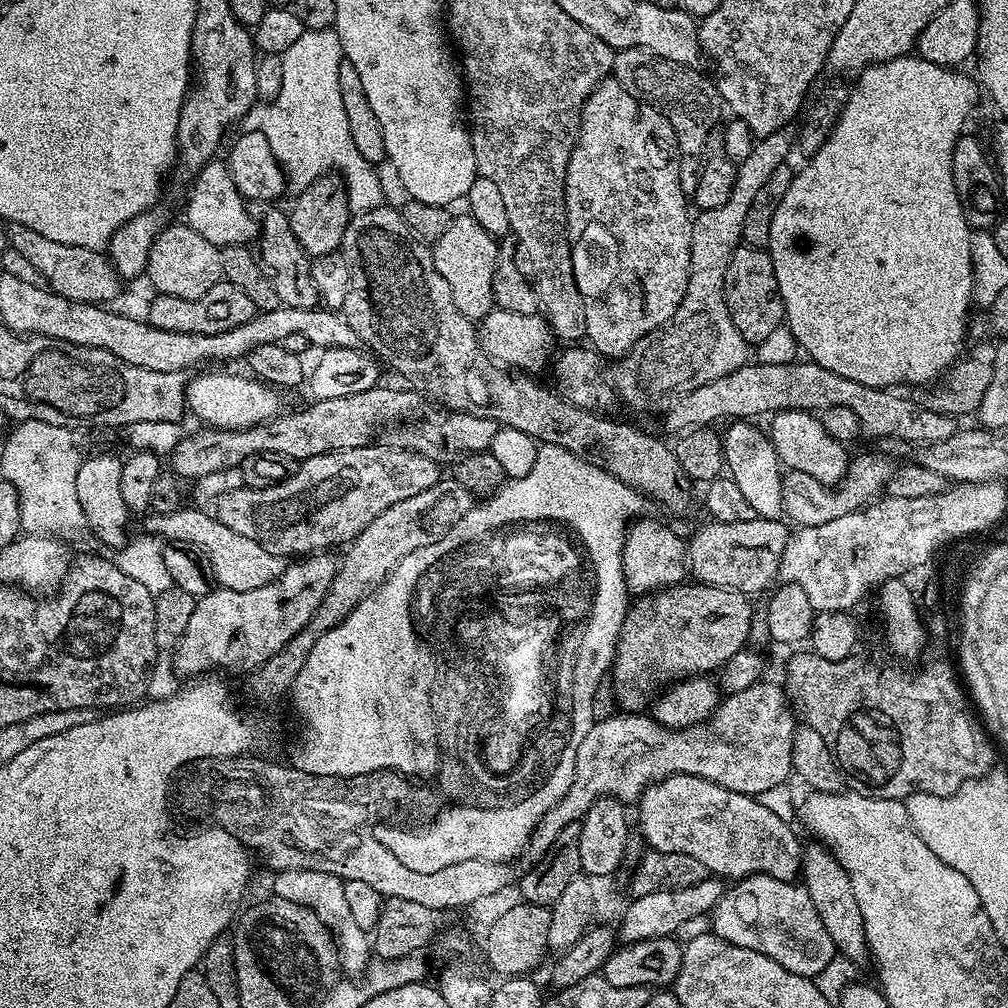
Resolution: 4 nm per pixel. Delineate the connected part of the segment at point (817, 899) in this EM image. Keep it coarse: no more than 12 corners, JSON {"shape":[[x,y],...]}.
{"shape":[[829,848],[803,849],[804,889],[837,953],[870,953],[854,886]]}

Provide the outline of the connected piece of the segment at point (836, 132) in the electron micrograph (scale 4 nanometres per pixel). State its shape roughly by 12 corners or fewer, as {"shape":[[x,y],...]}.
{"shape":[[855,77],[770,222],[786,328],[862,386],[961,359],[982,96]]}

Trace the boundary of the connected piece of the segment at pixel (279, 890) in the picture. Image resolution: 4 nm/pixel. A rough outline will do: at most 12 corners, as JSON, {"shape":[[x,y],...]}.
{"shape":[[276,872],[272,892],[310,909],[336,941],[339,971],[359,977],[370,936],[346,902],[345,881]]}

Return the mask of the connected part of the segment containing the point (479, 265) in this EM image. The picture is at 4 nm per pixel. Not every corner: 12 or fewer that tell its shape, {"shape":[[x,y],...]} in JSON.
{"shape":[[470,214],[431,245],[454,306],[473,322],[494,307],[497,237]]}

